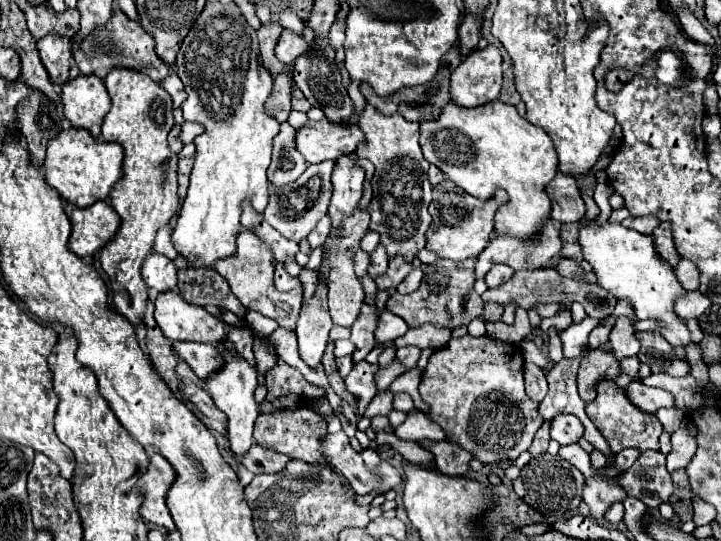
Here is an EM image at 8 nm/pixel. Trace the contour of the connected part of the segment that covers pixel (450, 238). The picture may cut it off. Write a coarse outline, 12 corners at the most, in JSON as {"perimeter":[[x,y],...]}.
{"perimeter":[[452,181],[434,187],[426,249],[466,261],[490,241],[494,213]]}

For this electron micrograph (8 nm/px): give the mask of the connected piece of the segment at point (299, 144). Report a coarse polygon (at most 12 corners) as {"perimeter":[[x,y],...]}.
{"perimeter":[[322,119],[296,133],[308,163],[336,161],[364,143],[356,121]]}

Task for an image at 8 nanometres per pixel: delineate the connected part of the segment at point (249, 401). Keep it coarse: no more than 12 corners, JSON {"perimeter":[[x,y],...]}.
{"perimeter":[[224,341],[224,365],[204,383],[228,417],[240,457],[254,439],[258,371]]}

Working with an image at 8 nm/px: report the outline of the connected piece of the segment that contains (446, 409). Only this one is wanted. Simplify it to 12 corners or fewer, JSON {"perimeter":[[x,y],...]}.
{"perimeter":[[450,339],[426,415],[474,459],[516,459],[542,425],[522,351]]}

